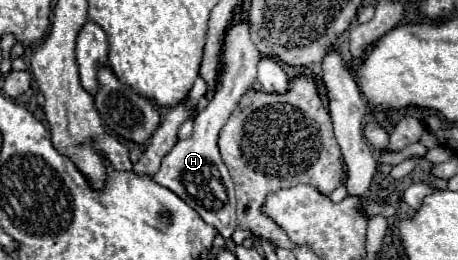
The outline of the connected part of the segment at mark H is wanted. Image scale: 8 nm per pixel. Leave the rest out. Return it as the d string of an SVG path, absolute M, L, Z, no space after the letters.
M244 16L242 20L232 22L224 32L218 82L216 88L210 92L208 106L194 118L192 136L176 142L176 146L162 158L160 170L154 176L156 182L170 188L188 206L192 206L206 224L218 230L218 234L224 240L232 240L232 232L236 224L236 198L234 198L234 184L230 180L228 168L218 152L218 134L220 128L228 122L230 114L236 110L240 96L254 86L260 58L262 54L258 52L258 48L250 38L250 20Z

